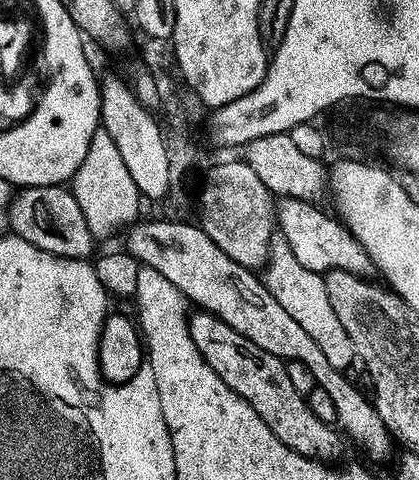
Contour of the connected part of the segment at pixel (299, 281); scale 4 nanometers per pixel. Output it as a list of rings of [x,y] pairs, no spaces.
[[[274,235],[269,244],[269,260],[263,269],[263,280],[271,295],[315,339],[323,354],[327,355],[332,367],[339,370],[354,364],[355,354],[351,335],[343,331],[343,323],[339,323],[339,315],[331,307],[331,299],[327,299],[327,287],[322,274],[307,271],[295,255],[291,255],[291,247],[287,247],[287,239]]]

